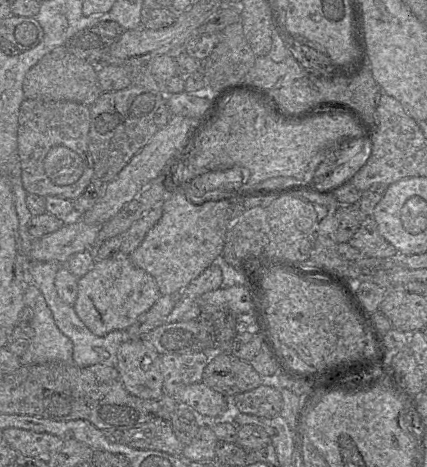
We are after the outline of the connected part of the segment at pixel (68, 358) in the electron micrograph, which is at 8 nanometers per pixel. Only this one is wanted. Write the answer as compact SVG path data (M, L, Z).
M28 279L28 284L25 288L24 303L33 310L34 315L29 322L31 323L35 334L30 339L28 349L20 356L21 366L42 364L51 361L74 363L72 341L57 327L43 293L30 279Z

